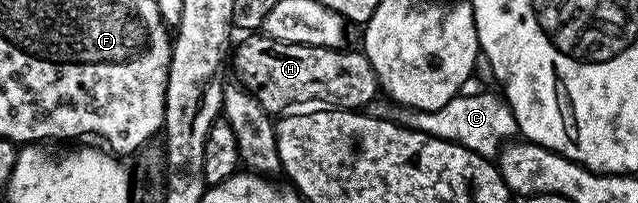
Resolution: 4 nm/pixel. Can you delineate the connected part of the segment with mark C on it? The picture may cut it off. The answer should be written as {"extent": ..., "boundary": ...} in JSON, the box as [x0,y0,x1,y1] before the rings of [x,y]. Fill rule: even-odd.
{"extent":[415,92,518,159],"boundary":[[[461,92],[452,98],[442,108],[422,110],[415,115],[415,129],[429,134],[431,138],[441,138],[447,142],[458,144],[470,152],[480,154],[491,159],[497,153],[501,144],[517,137],[518,131],[514,112],[499,93],[496,94],[468,94]]]}

